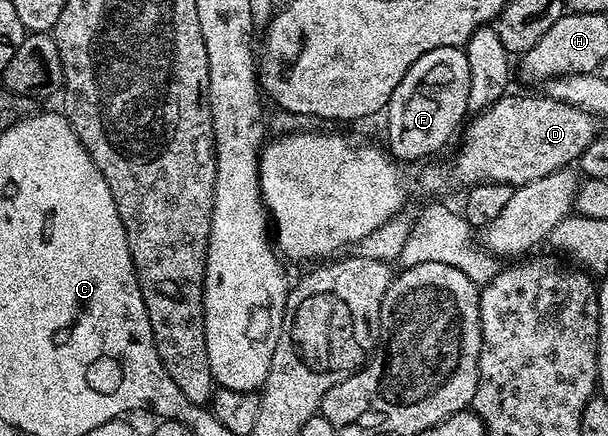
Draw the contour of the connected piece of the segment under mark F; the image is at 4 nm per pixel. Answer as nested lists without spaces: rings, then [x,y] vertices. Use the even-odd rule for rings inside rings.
[[[440,47],[423,53],[407,69],[403,81],[395,85],[395,93],[391,93],[389,106],[383,112],[389,126],[389,154],[398,161],[425,159],[435,154],[453,134],[458,134],[469,111],[470,93],[471,65],[462,48]]]

